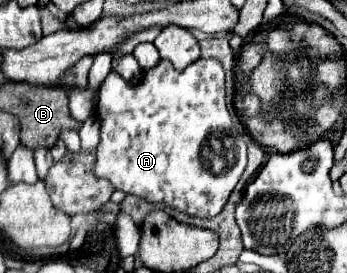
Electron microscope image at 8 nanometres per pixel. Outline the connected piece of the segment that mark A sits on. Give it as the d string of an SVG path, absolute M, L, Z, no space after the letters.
M199 58L183 72L177 72L169 60L161 60L149 72L143 72L135 84L125 82L117 72L109 72L99 88L97 120L101 124L101 140L93 174L109 180L115 190L141 196L153 204L173 206L189 216L213 218L219 214L247 166L245 140L235 130L225 108L223 64L215 58Z

